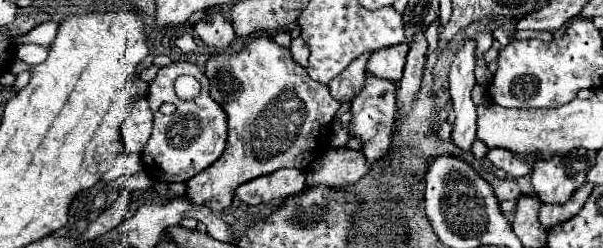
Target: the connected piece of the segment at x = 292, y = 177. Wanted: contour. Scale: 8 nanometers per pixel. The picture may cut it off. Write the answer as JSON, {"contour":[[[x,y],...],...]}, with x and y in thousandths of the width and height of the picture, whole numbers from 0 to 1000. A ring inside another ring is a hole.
{"contour":[[[466,681],[426,722],[416,722],[393,754],[393,794],[410,827],[446,819],[456,802],[473,802],[486,778],[506,762],[506,698],[486,681]]]}

